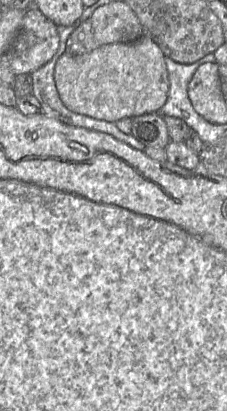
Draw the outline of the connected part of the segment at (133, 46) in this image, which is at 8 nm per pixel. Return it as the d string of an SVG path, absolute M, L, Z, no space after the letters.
M148 35L131 43L103 45L82 55L63 53L55 65L54 80L60 99L68 109L114 123L159 112L169 91L165 56Z

